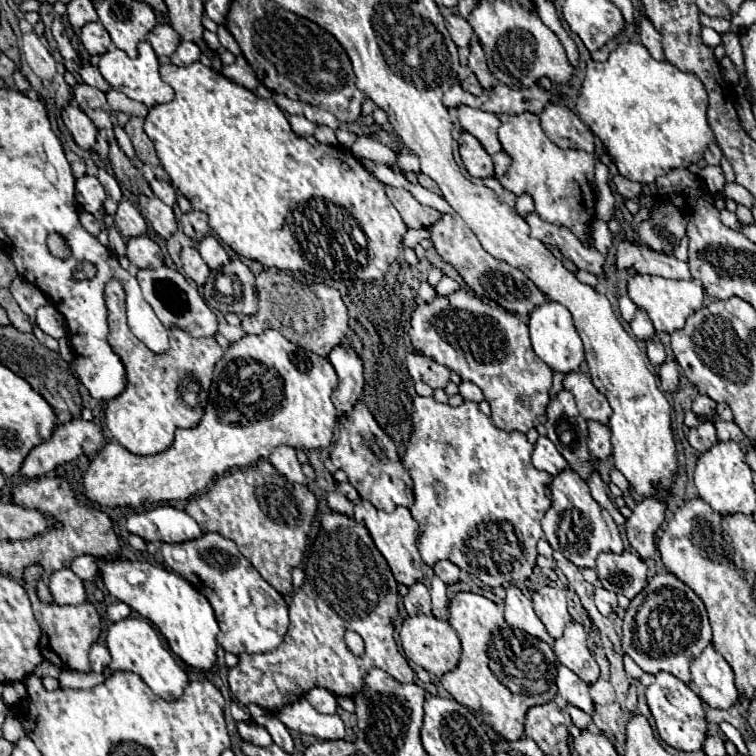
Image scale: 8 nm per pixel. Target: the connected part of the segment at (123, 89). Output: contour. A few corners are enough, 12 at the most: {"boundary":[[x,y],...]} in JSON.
{"boundary":[[149,42],[137,58],[111,46],[97,68],[109,86],[147,108],[171,102]]}

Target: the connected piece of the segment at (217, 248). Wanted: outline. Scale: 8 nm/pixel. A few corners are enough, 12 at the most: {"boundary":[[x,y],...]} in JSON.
{"boundary":[[215,236],[199,242],[199,252],[211,270],[229,264],[229,254]]}

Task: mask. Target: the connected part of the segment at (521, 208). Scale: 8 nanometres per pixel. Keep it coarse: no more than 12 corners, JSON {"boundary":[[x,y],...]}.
{"boundary":[[529,194],[517,198],[515,210],[521,216],[533,212],[533,198]]}

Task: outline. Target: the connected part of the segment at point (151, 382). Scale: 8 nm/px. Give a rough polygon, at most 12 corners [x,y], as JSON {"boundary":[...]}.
{"boundary":[[105,290],[109,342],[127,388],[107,428],[133,454],[159,454],[195,428],[209,398],[215,338],[169,330],[153,354]]}

